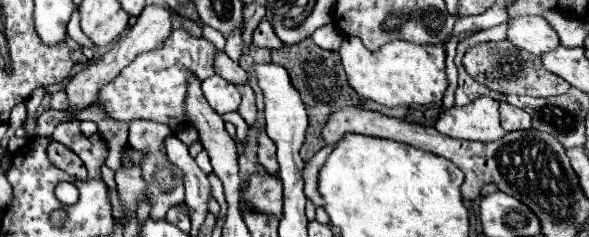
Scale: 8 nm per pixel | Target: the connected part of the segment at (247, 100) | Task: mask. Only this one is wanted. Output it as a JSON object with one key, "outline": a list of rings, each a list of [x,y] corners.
{"outline":[[[250,84],[238,86],[238,90],[242,92],[242,104],[238,108],[238,114],[246,120],[246,124],[252,128],[256,124],[256,104],[254,104],[254,90],[250,88]]]}

